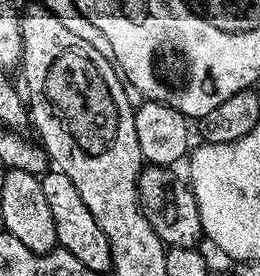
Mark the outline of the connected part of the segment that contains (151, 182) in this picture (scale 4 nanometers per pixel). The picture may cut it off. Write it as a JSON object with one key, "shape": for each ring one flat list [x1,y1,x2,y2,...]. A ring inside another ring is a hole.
{"shape":[[145,163,138,178,140,211,154,226,154,234,168,248,197,247,204,236,202,218,198,214,198,202,192,193,192,185,183,175,163,164]]}

